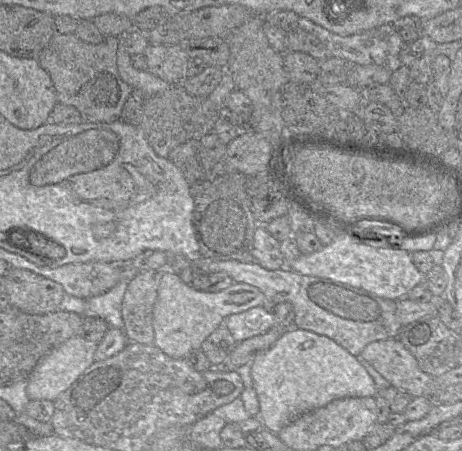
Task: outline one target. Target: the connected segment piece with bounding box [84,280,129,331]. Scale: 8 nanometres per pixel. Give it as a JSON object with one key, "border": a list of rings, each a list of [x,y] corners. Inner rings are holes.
{"border":[[[120,281],[103,294],[85,298],[84,317],[101,318],[108,324],[109,328],[124,331],[121,305],[128,282]]]}

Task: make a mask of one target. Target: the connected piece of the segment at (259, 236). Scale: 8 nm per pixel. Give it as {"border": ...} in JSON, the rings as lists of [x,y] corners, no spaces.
{"border":[[[258,225],[254,232],[252,255],[256,263],[267,270],[277,270],[287,266],[286,260],[280,251],[280,242],[265,229]]]}

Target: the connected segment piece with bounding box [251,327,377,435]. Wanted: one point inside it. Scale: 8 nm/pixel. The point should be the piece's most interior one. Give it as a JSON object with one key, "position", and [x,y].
{"position":[302,371]}

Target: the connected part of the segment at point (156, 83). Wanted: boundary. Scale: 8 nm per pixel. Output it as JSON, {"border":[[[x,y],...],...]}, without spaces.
{"border":[[[123,38],[117,51],[117,69],[121,79],[133,89],[139,89],[147,96],[152,96],[167,89],[170,84],[151,74],[147,70],[136,69],[131,63],[131,55],[123,45]]]}

